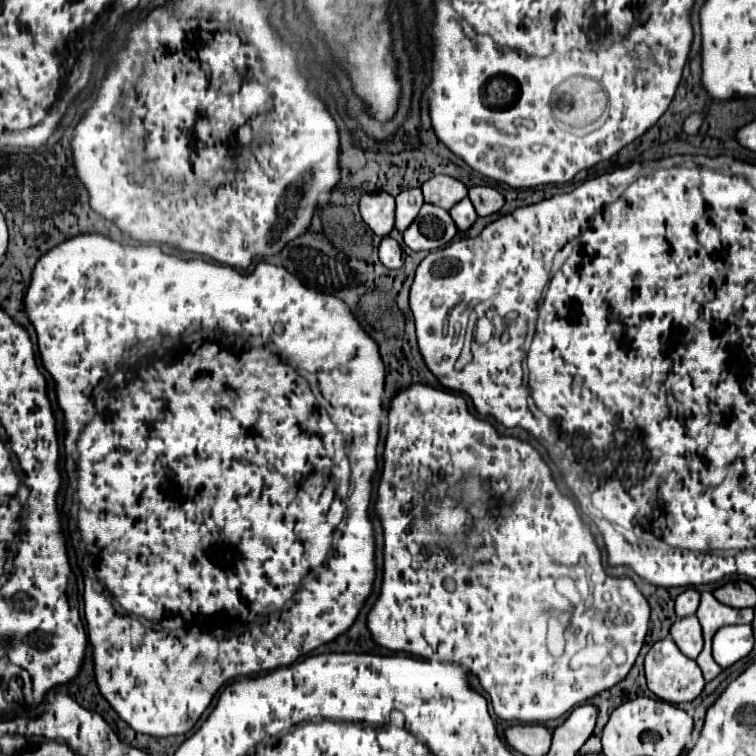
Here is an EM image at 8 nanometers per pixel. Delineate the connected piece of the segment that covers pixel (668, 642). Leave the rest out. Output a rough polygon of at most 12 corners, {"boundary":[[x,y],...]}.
{"boundary":[[672,638],[644,662],[648,690],[670,704],[692,702],[706,686]]}

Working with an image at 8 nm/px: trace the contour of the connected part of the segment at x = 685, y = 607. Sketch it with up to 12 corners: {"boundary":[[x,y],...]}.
{"boundary":[[686,590],[676,598],[676,618],[696,614],[700,594]]}

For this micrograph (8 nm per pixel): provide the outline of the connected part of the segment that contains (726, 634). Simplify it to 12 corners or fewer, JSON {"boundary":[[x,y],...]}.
{"boundary":[[724,626],[712,654],[728,668],[752,652],[750,626]]}

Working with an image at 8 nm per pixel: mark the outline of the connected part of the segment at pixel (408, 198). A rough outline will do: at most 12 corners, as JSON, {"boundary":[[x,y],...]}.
{"boundary":[[420,187],[396,196],[396,228],[404,232],[420,212]]}

